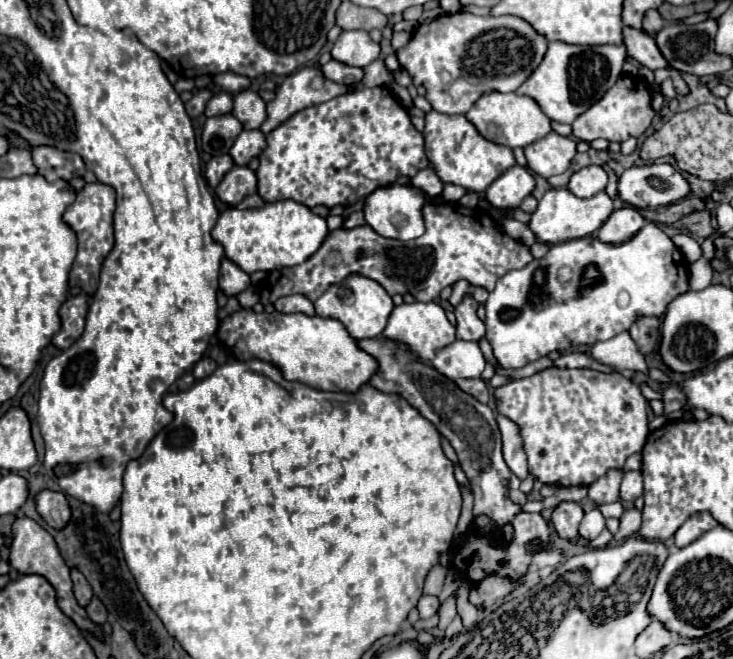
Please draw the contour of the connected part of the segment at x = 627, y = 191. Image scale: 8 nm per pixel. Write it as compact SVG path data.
M651 163L651 165L643 165L643 167L625 169L621 173L619 185L617 185L619 199L625 201L627 205L635 207L635 209L667 205L671 201L677 201L677 199L685 197L687 193L689 193L689 183L681 177L679 169L675 169L673 165L667 165L667 163Z

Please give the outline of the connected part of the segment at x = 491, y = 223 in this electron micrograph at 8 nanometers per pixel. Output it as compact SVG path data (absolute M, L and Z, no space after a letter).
M427 203L423 207L423 223L425 233L407 243L385 239L375 233L371 225L335 229L305 263L271 271L261 283L261 299L275 303L279 297L301 293L315 301L329 289L329 285L341 283L351 273L359 273L381 283L389 295L411 293L417 301L437 301L441 289L455 285L461 279L475 287L493 291L499 277L533 261L531 249L509 237L483 209L469 209L459 203Z

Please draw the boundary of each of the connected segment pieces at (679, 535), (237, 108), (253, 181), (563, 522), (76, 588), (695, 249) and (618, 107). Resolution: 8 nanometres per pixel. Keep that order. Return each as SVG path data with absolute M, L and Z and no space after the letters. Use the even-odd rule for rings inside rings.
M707 511L691 515L691 517L677 529L677 533L675 533L675 545L677 545L677 547L685 547L687 543L693 543L701 533L713 529L715 525L717 525L717 521L715 521Z
M245 89L235 95L235 105L233 105L233 115L241 121L245 129L259 129L261 123L267 119L267 109L265 101L259 97L259 93Z
M235 165L223 177L223 181L217 185L215 191L217 191L217 197L223 203L237 205L243 197L257 193L257 177L255 177L255 171L251 171L249 167Z
M559 503L553 511L553 527L561 539L575 541L577 539L577 527L583 519L583 509L579 503Z
M71 569L71 579L73 579L73 593L75 593L75 599L81 607L87 607L91 603L91 587L89 583L85 581L85 577L77 571L77 569Z
M673 235L671 241L675 243L675 247L679 247L683 251L683 255L685 255L685 259L689 263L693 263L693 261L697 261L701 257L699 243L695 239L691 239L689 235Z
M619 75L615 87L611 87L611 91L607 91L607 95L599 99L599 103L591 105L583 115L579 115L579 119L575 119L573 135L587 143L591 143L597 137L603 137L607 141L625 141L629 137L643 135L649 129L653 117L655 117L655 111L651 107L649 85L641 77Z

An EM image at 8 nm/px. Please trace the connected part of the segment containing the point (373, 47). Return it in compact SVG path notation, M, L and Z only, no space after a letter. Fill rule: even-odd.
M343 31L335 41L331 55L351 67L367 67L379 57L379 45L369 37L367 31Z

